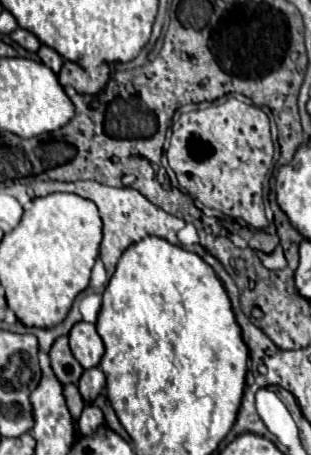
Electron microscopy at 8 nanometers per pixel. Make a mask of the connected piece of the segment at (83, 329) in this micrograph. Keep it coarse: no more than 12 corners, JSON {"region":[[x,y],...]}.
{"region":[[77,322],[69,334],[83,368],[99,364],[105,348],[95,324]]}

